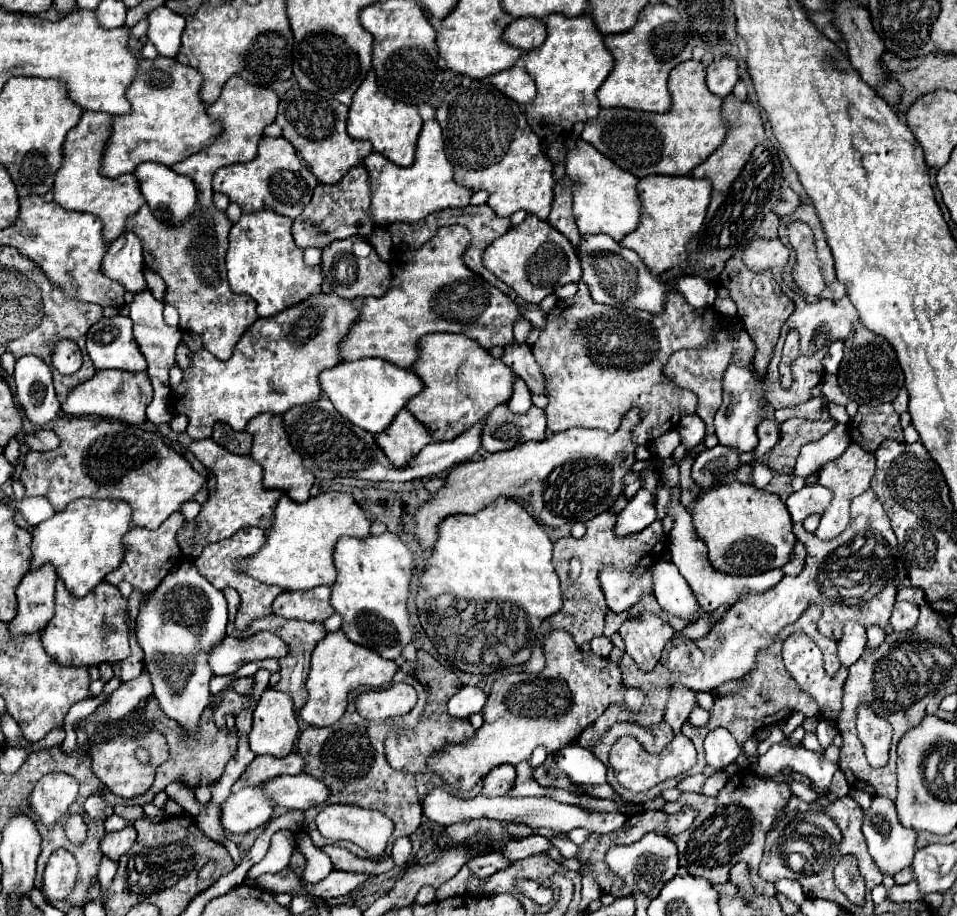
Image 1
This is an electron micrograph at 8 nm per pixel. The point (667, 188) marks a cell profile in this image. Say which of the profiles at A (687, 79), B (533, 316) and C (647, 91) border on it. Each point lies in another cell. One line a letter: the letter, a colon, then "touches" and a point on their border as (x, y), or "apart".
A: touches (665, 174)
B: apart
C: apart

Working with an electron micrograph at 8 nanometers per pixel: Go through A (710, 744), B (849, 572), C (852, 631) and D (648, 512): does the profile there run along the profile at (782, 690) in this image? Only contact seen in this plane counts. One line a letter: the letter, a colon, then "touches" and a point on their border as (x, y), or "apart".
A: touches (712, 730)
B: touches (791, 624)
C: touches (836, 654)
D: apart

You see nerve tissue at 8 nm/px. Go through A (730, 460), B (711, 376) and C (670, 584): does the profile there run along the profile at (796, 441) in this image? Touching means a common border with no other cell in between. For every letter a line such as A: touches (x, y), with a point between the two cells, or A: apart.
A: apart
B: apart
C: apart

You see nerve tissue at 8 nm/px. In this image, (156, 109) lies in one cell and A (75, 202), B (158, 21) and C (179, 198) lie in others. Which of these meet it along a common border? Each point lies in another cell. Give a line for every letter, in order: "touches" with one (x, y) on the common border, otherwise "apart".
A: touches (103, 151)
B: touches (166, 56)
C: touches (150, 161)

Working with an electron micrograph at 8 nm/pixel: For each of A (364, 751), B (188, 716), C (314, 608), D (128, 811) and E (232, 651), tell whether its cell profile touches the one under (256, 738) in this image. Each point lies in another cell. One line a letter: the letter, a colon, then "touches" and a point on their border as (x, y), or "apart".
A: touches (297, 738)
B: apart
C: apart
D: apart
E: apart

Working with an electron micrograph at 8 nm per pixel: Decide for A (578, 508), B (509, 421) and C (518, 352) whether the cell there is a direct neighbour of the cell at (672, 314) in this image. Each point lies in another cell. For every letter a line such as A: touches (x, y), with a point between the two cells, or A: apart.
A: touches (606, 430)
B: touches (546, 420)
C: touches (539, 368)

